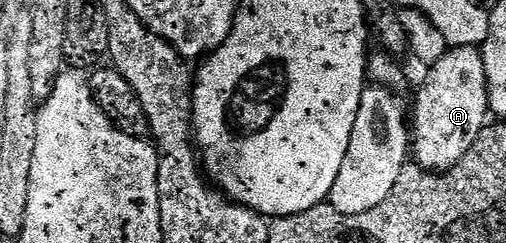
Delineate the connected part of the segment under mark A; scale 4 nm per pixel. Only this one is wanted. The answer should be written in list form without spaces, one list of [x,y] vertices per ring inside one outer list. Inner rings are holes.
[[[451,47],[426,73],[415,99],[413,159],[424,171],[442,173],[457,166],[488,126],[485,65],[479,47]]]

